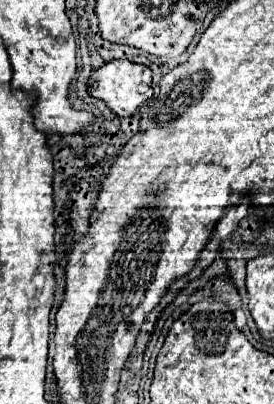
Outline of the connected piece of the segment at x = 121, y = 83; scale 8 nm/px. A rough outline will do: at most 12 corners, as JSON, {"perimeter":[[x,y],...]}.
{"perimeter":[[112,60],[88,78],[88,96],[116,116],[152,98],[152,72]]}

